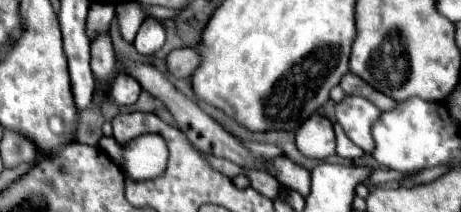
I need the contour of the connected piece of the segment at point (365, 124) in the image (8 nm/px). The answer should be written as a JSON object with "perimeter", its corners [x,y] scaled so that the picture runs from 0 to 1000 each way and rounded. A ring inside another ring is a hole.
{"perimeter":[[[748,453],[727,500],[731,575],[744,594],[748,632],[792,708],[792,726],[805,726],[813,698],[805,604],[822,566],[826,519],[813,491],[800,491],[800,472],[783,472],[779,453]]]}

